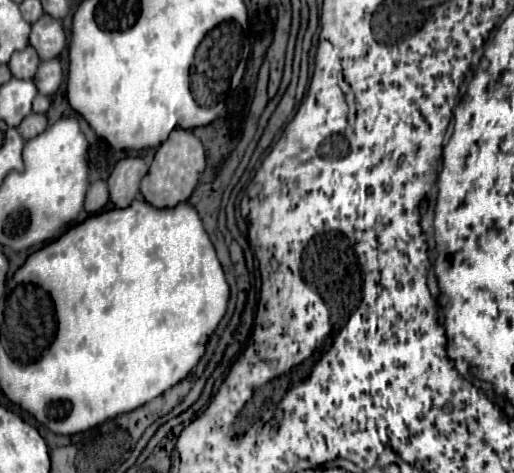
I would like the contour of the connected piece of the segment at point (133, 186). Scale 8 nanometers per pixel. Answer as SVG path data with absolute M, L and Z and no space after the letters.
M124 158L120 160L110 178L108 178L108 190L110 190L110 200L114 202L116 208L128 208L130 202L136 198L140 180L146 174L148 166L144 164L142 158Z

